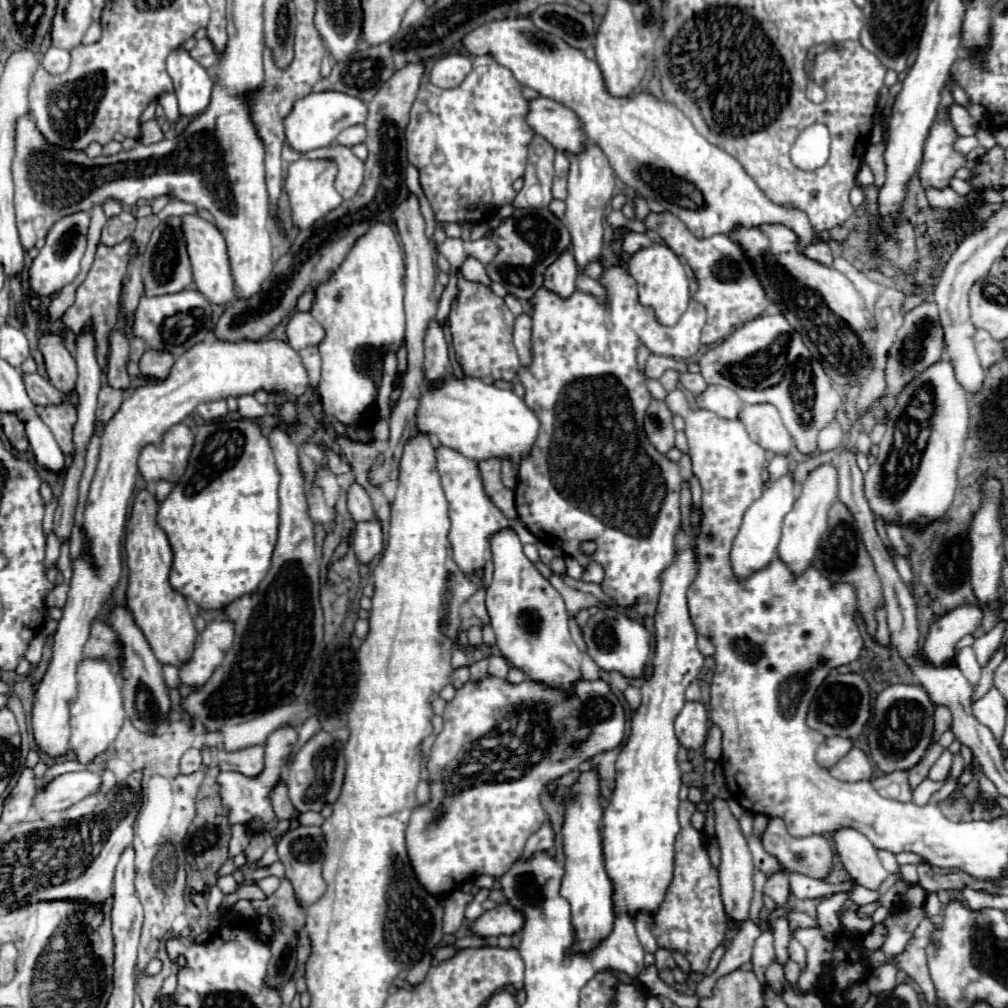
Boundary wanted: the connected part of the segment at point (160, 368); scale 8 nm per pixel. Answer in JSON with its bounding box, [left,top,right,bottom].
[140,350,174,380]

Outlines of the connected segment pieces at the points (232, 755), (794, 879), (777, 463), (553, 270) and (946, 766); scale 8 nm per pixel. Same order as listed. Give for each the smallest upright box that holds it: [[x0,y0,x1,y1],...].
[[212,742,264,774],[790,872,850,900],[768,456,790,482],[544,250,578,298],[928,729,955,782]]

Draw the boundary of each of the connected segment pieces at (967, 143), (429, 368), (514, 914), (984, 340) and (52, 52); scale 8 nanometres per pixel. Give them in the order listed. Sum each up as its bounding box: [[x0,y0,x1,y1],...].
[[956,136,978,154],[424,320,450,382],[470,904,524,938],[974,330,1002,370],[42,48,70,74]]

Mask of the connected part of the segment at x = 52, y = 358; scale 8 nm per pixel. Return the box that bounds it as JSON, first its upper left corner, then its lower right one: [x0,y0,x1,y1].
[38,330,76,396]

